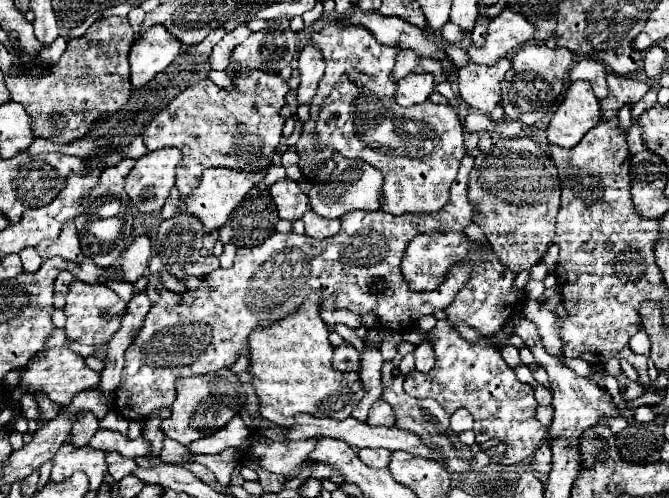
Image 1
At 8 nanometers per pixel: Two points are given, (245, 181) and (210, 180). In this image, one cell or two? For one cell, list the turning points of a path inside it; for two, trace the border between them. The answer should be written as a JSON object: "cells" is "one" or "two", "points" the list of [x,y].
{"cells":"one","points":[[215,190]]}

